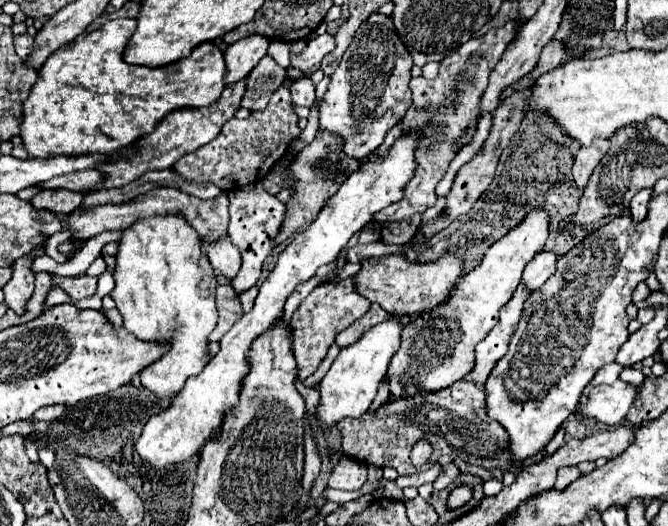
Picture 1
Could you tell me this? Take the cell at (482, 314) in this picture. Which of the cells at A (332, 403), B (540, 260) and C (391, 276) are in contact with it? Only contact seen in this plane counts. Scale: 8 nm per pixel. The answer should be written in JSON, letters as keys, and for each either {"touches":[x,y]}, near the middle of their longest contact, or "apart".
{"A":{"touches":[395,351]},"B":{"touches":[525,265]},"C":{"touches":[440,304]}}

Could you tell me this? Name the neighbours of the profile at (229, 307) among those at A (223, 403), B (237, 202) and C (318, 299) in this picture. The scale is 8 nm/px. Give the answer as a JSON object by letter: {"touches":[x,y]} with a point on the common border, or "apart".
{"A":{"touches":[231,327]},"B":{"touches":[233,289]},"C":"apart"}

